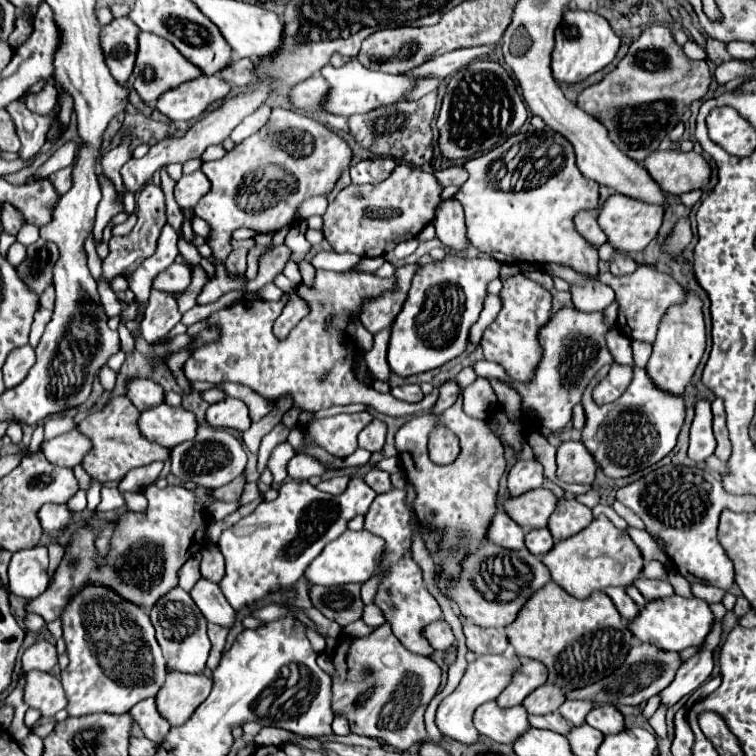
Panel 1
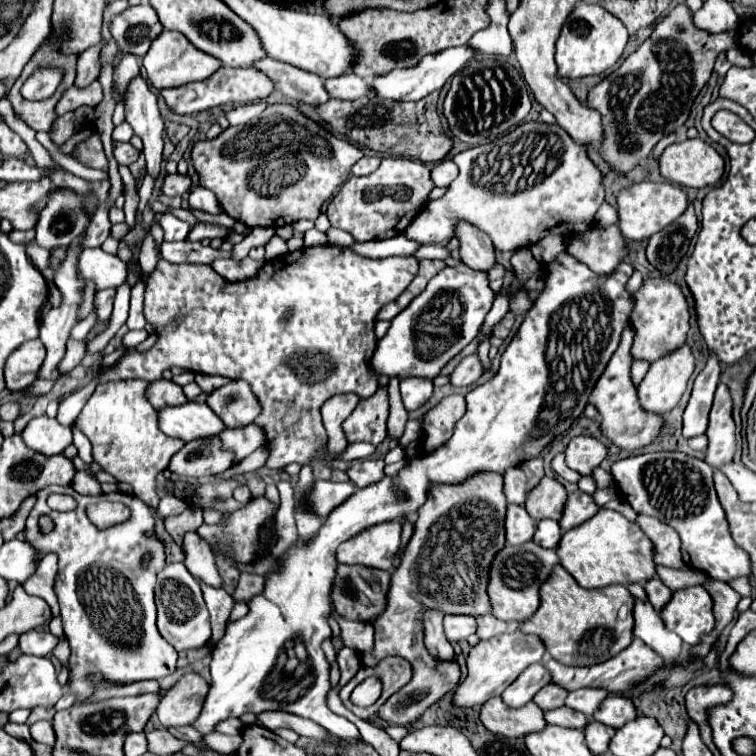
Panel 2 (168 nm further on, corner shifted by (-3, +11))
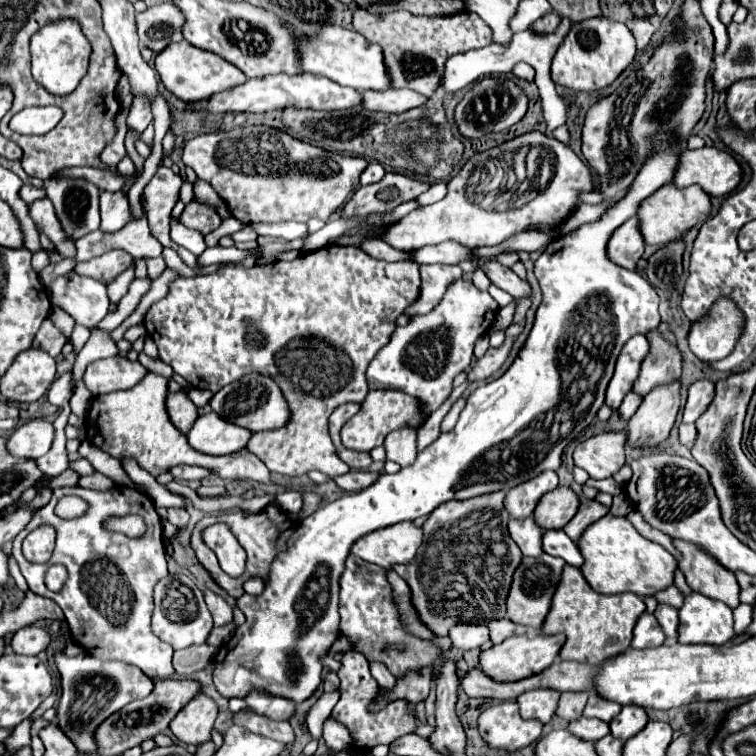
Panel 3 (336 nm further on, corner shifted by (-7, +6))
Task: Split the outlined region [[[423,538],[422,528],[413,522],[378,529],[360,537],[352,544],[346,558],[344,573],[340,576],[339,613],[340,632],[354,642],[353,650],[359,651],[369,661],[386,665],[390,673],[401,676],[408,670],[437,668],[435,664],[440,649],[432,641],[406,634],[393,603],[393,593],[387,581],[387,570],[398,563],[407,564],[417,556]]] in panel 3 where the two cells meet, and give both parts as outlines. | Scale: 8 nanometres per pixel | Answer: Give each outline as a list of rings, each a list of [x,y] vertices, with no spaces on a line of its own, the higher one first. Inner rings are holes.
[[[400,522],[360,537],[352,544],[350,554],[378,565],[378,568],[389,570],[398,563],[412,562],[422,538],[422,528],[413,522]]]
[[[349,554],[339,581],[340,632],[354,642],[353,650],[364,654],[368,662],[382,662],[392,675],[401,676],[405,671],[420,668],[434,670],[437,668],[435,662],[440,649],[432,641],[406,634],[393,603],[393,593],[386,573],[387,570],[378,568],[378,565]]]

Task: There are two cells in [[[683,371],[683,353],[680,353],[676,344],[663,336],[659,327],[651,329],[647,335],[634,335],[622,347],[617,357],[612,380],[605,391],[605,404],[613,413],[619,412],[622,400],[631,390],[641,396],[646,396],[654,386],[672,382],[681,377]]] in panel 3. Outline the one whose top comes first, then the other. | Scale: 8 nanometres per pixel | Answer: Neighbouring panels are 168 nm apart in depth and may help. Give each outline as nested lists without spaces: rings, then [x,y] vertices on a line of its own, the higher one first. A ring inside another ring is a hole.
[[[659,327],[651,329],[646,338],[649,351],[640,364],[639,375],[633,384],[633,391],[641,396],[646,396],[656,385],[678,379],[683,371],[683,353],[663,336]]]
[[[634,335],[622,347],[617,357],[612,380],[605,391],[605,404],[613,413],[619,412],[619,407],[627,393],[633,390],[634,380],[639,375],[640,364],[648,354],[649,344],[645,335]]]

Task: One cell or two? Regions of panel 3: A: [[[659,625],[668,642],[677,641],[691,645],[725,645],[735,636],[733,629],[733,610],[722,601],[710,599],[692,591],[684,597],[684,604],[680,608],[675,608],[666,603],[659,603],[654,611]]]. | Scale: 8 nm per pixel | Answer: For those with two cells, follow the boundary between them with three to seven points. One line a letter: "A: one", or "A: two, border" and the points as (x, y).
A: two, border (679, 608), (677, 610), (676, 640)

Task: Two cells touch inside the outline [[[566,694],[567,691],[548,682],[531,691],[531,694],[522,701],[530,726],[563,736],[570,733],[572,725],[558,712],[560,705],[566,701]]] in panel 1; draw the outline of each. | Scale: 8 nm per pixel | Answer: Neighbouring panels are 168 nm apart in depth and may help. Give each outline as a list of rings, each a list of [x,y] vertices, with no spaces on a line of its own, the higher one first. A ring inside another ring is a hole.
[[[546,682],[523,699],[522,707],[525,708],[527,714],[546,715],[546,713],[559,710],[560,705],[566,701],[566,694],[567,691]]]
[[[558,711],[546,715],[528,714],[528,722],[536,729],[546,729],[563,736],[570,733],[572,729],[572,725]]]

